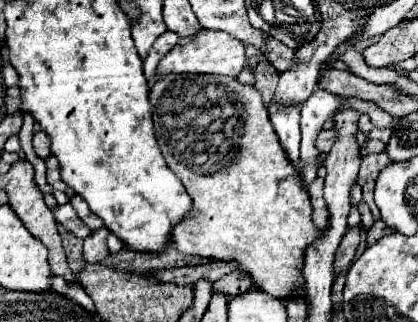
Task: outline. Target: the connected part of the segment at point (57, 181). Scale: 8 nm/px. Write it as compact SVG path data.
M50 157L50 159L46 161L46 165L48 165L48 171L46 171L48 183L50 183L54 189L66 191L68 185L66 185L66 183L62 181L62 177L60 177L60 165L58 165L58 159L56 159L56 157Z

